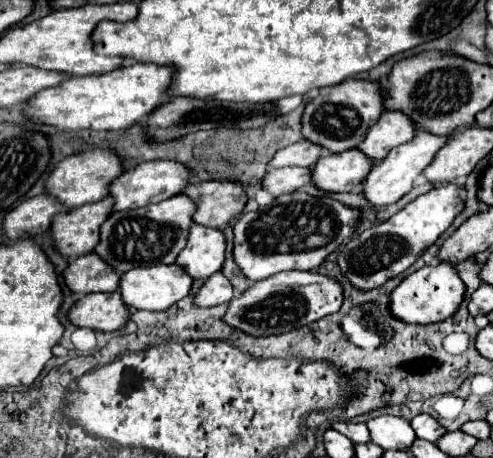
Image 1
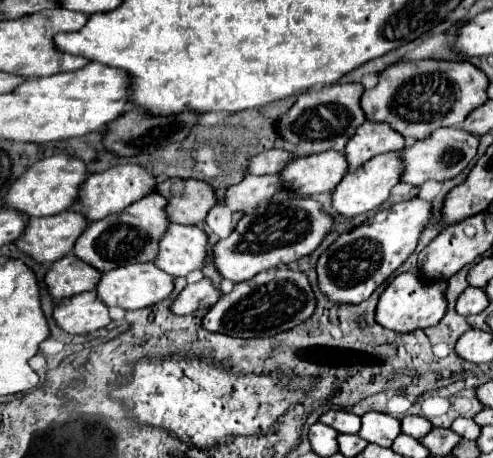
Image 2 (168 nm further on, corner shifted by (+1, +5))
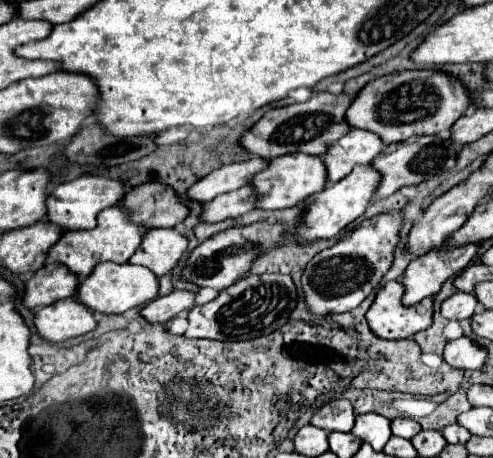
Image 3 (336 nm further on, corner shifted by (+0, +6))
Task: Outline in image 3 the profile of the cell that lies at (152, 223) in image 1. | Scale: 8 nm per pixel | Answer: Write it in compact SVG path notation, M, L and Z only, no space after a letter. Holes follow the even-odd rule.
M113 205L113 207L107 207L105 211L101 211L97 215L97 227L95 229L89 229L89 231L67 231L49 249L47 261L63 263L73 273L77 273L81 279L85 279L93 271L93 265L97 265L101 261L127 263L131 259L131 255L139 249L145 233L147 233L145 225L141 227L141 225L133 225L133 221L129 221L129 209L125 209L123 205Z

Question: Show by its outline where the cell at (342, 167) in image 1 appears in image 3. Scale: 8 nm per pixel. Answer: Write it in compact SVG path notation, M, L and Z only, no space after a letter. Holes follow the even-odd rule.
M293 153L285 157L277 157L269 161L269 167L257 173L251 181L257 189L257 205L259 209L283 209L293 207L307 201L311 195L319 193L327 185L327 169L319 157L309 157L307 153Z

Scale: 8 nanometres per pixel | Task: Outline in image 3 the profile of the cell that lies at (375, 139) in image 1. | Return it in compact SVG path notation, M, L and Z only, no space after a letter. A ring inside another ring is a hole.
M351 129L351 133L341 137L341 141L335 141L333 147L329 145L325 155L329 183L337 183L347 177L355 165L371 163L383 147L385 143L381 143L377 135L361 129Z

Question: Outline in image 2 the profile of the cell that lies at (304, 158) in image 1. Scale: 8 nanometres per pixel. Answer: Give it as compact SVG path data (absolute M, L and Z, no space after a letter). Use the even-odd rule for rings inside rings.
M272 148L272 150L266 150L252 158L246 168L246 174L254 174L254 176L278 174L282 170L282 166L286 166L290 160L292 160L292 154L288 154L286 150L280 150L280 148Z

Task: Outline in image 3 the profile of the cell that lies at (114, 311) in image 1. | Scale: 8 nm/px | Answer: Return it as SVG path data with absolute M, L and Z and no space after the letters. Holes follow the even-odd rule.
M75 297L61 299L49 307L35 311L35 327L39 335L51 343L85 335L97 327L95 313L89 313Z

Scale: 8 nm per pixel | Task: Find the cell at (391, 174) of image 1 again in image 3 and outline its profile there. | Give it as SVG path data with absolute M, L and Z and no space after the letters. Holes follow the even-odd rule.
M357 165L357 169L353 169L345 179L333 183L331 187L327 185L317 195L311 195L305 201L305 217L303 217L303 225L309 231L299 231L299 237L305 241L315 241L315 239L331 239L339 235L343 227L347 227L351 221L355 221L365 213L367 205L373 199L373 193L377 191L377 185L381 183L379 177L381 173L377 173L377 169L373 169L371 165L363 165L363 167Z

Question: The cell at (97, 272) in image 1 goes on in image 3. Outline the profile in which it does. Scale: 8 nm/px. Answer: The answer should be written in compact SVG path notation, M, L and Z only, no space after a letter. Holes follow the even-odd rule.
M47 263L35 275L25 281L25 305L29 309L47 307L59 299L73 297L77 293L77 285L81 283L79 277L73 277L65 265Z

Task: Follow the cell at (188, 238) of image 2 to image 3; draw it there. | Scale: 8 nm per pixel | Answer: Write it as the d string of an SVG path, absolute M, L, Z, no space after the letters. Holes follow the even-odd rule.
M149 229L131 263L151 269L155 275L171 273L189 247L189 239L177 229Z

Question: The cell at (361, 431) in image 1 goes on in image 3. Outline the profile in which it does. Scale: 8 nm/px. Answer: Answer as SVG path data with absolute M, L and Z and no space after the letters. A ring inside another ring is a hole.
M333 399L325 403L311 419L311 425L325 429L327 433L331 431L351 431L355 423L355 413L353 405L347 399Z

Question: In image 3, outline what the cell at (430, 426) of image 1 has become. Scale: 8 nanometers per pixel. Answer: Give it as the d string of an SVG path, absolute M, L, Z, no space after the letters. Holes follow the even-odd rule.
M399 417L399 419L391 421L391 431L397 437L411 439L411 437L415 437L421 431L421 425L415 419L403 419L403 417Z

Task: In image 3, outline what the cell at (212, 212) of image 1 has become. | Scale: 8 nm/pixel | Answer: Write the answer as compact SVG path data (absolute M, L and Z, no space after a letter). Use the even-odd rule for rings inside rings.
M157 181L133 187L125 195L123 205L133 211L131 219L135 223L141 223L149 229L175 227L189 215L189 207L181 201L181 197L169 185Z

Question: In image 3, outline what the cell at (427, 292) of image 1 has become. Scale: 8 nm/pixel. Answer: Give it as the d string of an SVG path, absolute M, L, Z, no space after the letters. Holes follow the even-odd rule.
M399 281L385 283L367 313L367 323L381 339L405 339L433 323L433 297L419 305L403 305L405 287Z

